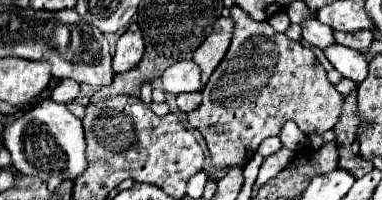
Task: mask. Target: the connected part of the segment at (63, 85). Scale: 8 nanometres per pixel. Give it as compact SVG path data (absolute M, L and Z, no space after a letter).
M60 80L52 92L52 100L60 104L70 104L80 94L80 84L76 80Z

